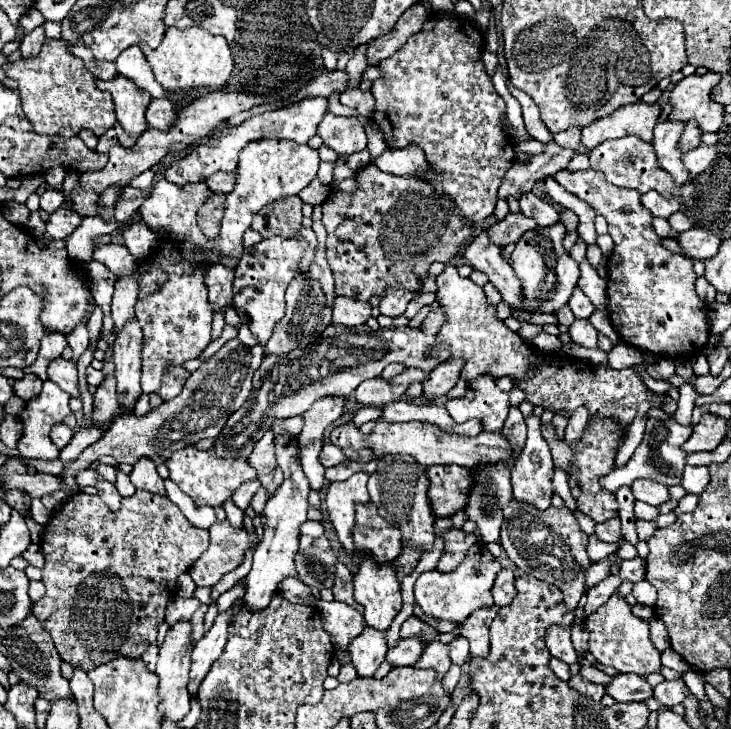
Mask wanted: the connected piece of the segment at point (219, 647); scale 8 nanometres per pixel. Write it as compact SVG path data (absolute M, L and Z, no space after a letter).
M230 608L228 612L222 612L216 616L214 626L210 628L208 634L204 634L202 640L196 642L194 652L192 652L192 670L190 670L190 684L188 684L188 692L194 698L198 692L200 682L204 680L204 676L208 674L210 666L220 658L224 646L226 646L226 638L228 638L228 624L230 624L230 616L236 608Z

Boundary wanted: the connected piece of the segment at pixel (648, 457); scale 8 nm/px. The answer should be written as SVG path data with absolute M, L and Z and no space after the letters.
M648 418L644 440L636 448L630 462L624 468L614 468L608 476L600 478L600 484L610 492L616 492L620 486L632 486L632 482L638 478L652 478L664 486L680 486L682 472L686 466L686 456L688 456L682 450L682 444L690 438L690 434L692 434L692 426L682 426L674 418L668 420Z

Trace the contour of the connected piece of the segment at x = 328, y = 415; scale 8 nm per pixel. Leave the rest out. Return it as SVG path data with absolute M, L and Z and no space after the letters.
M324 396L324 400L318 400L312 404L308 412L304 412L304 430L298 436L298 446L306 446L310 440L322 438L326 426L330 426L334 420L338 420L344 412L344 396Z

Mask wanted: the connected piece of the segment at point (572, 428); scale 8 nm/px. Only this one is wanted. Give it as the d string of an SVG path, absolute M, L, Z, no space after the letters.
M580 406L580 408L576 408L576 410L572 412L570 422L568 422L568 426L566 426L566 440L570 442L572 448L574 448L576 442L580 440L578 436L584 432L588 420L590 420L590 414L588 414L588 410L586 410L584 406Z

